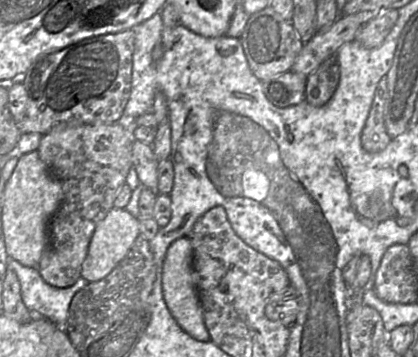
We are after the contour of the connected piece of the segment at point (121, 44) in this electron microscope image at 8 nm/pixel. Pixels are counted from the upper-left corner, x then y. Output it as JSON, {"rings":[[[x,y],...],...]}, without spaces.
{"rings":[[[131,29],[85,39],[37,59],[22,79],[27,95],[24,119],[17,124],[20,134],[47,134],[85,124],[112,124],[121,120],[131,92],[132,56],[135,34]]]}

